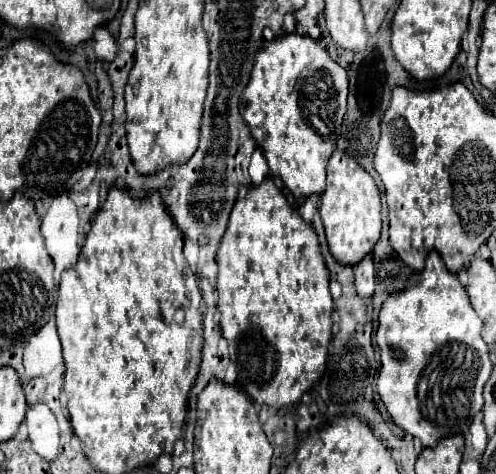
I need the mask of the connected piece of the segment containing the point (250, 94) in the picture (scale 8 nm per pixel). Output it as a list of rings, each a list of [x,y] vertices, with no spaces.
[[[286,34],[264,42],[260,54],[256,54],[240,112],[270,170],[282,178],[296,198],[322,194],[326,188],[326,164],[340,138],[346,96],[346,70],[310,36]]]

